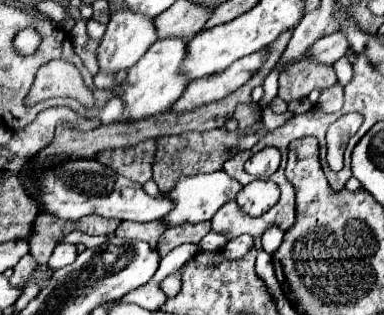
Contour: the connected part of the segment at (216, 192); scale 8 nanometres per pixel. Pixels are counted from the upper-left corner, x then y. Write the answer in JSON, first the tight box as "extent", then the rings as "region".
{"extent":[162,171,242,227],"region":[[[214,171],[214,173],[208,173],[208,175],[192,175],[192,177],[186,177],[182,175],[174,189],[170,193],[166,193],[164,197],[172,199],[174,201],[174,209],[162,217],[164,225],[168,227],[174,227],[174,225],[182,225],[182,223],[202,223],[202,221],[210,221],[212,215],[226,203],[226,201],[232,201],[236,199],[236,193],[242,185],[232,179],[230,175],[226,175],[224,171]]]}

